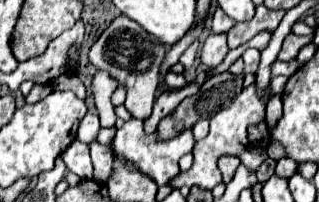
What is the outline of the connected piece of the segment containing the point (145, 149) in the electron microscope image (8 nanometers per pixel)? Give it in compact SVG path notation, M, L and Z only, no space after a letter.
M137 119L127 121L121 129L115 131L115 137L113 137L115 153L119 153L119 155L127 157L129 161L133 161L135 165L139 165L141 171L151 175L157 185L167 185L167 181L179 173L179 159L185 153L191 153L193 145L195 145L195 139L193 139L191 131L183 131L175 139L169 139L169 141L157 141L155 135L145 135L143 121L137 121Z

